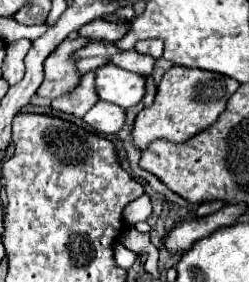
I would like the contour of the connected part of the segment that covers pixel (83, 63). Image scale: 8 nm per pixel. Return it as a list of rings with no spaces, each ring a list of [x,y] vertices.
[[[96,56],[83,58],[77,62],[77,69],[79,69],[79,73],[81,73],[81,76],[83,76],[85,73],[88,73],[89,71],[94,70],[107,63],[107,57]]]

